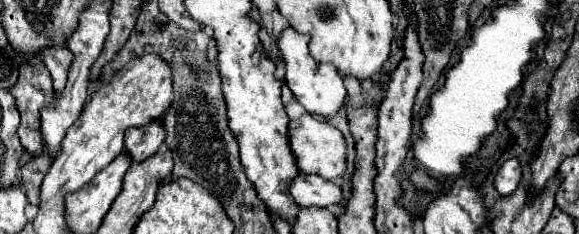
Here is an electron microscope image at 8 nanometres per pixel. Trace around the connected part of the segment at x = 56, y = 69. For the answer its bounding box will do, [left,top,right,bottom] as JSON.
[41,47,73,93]

